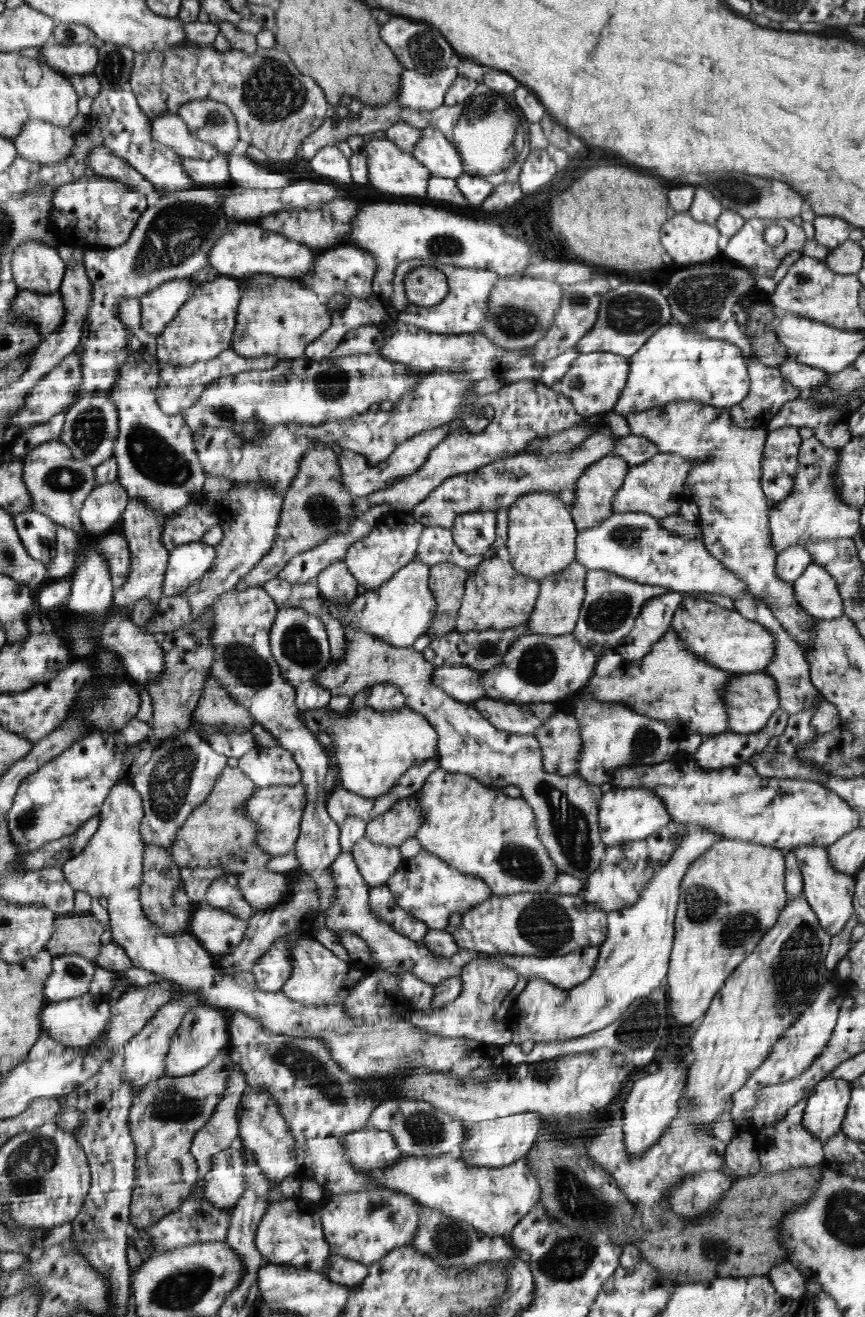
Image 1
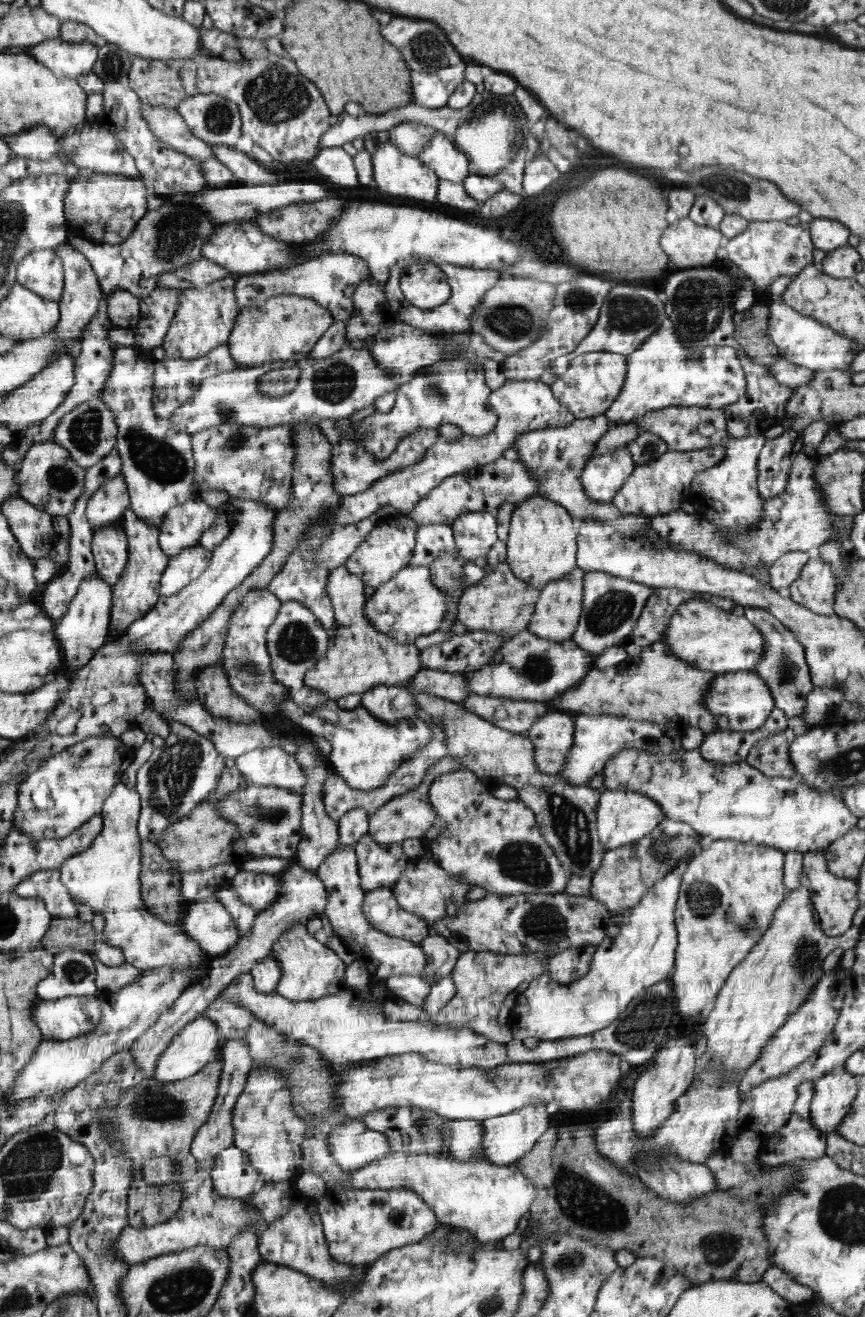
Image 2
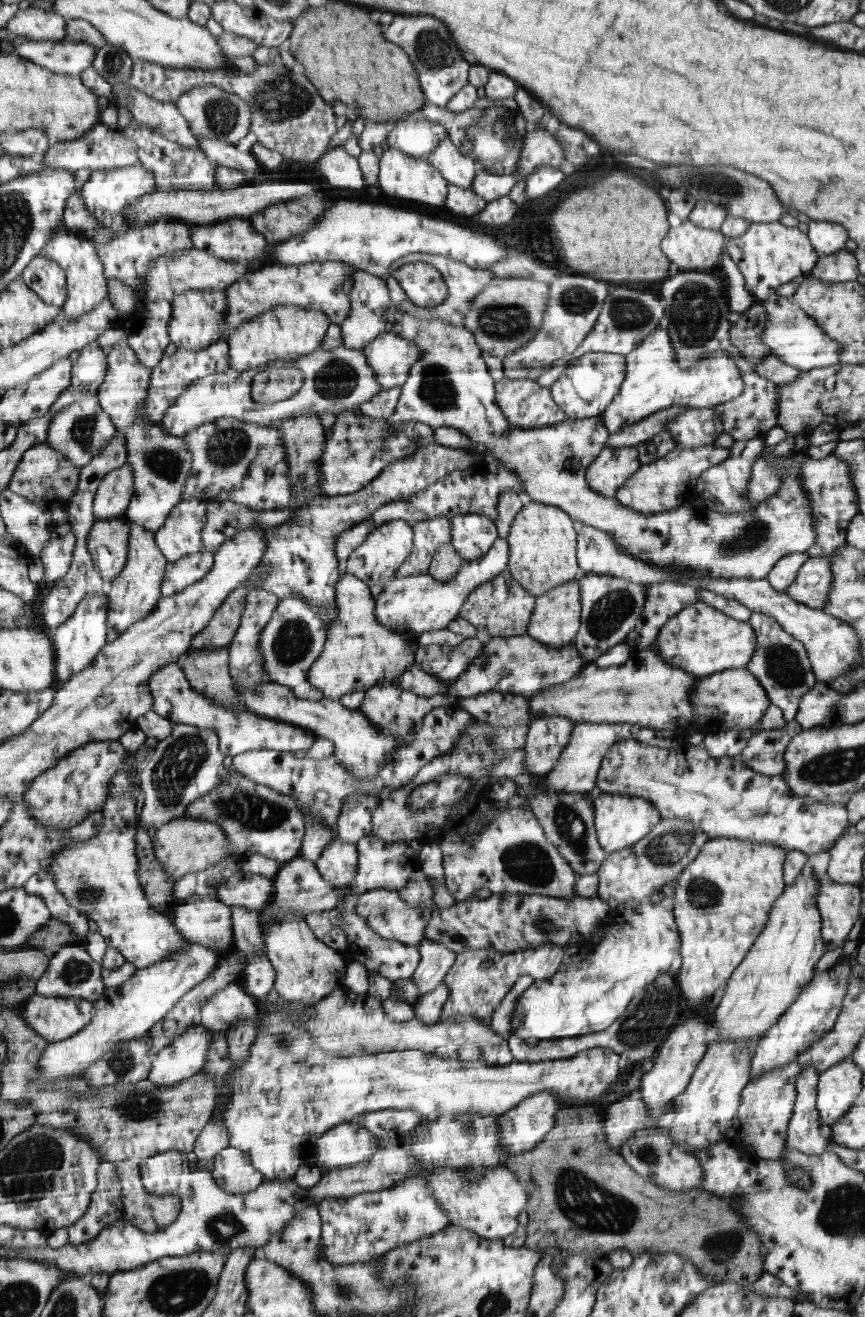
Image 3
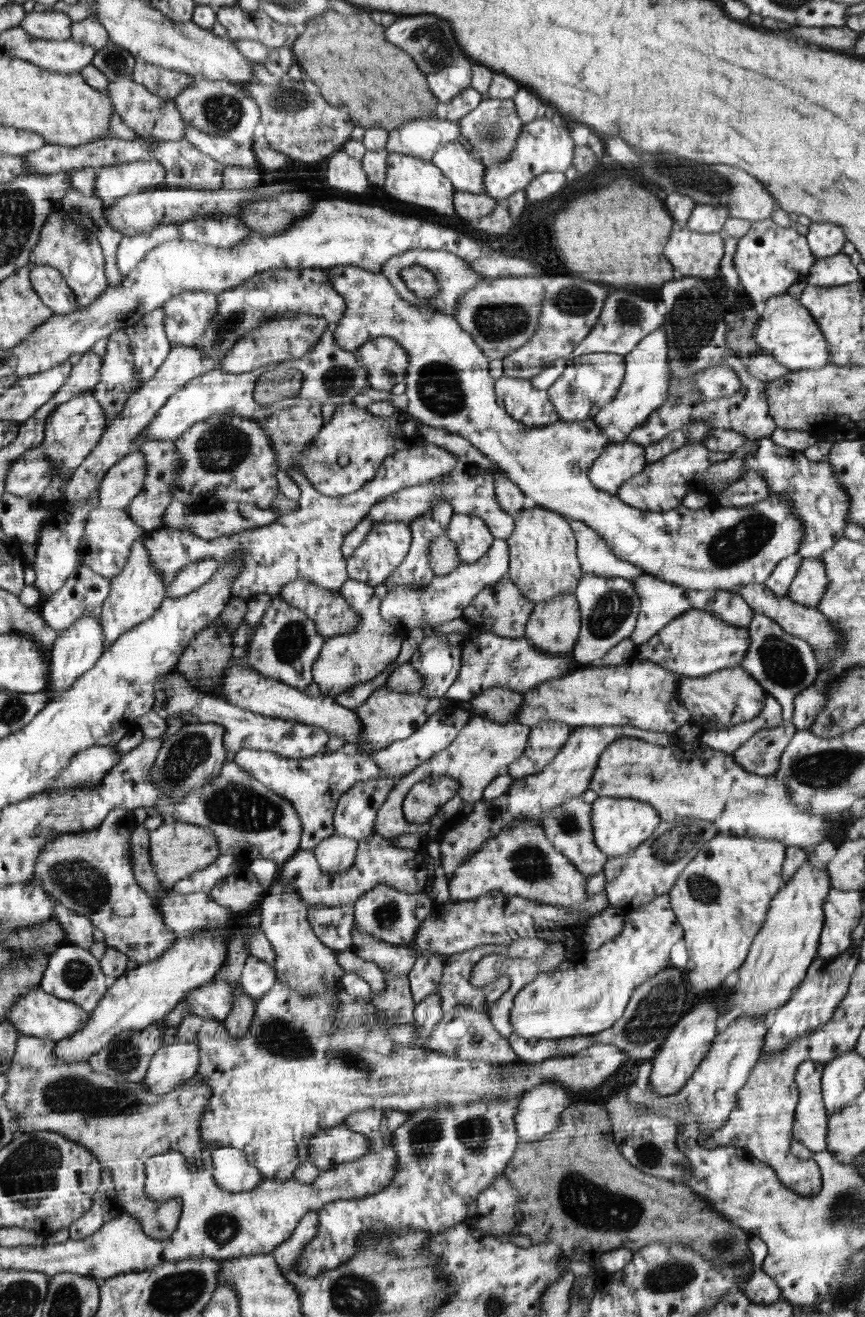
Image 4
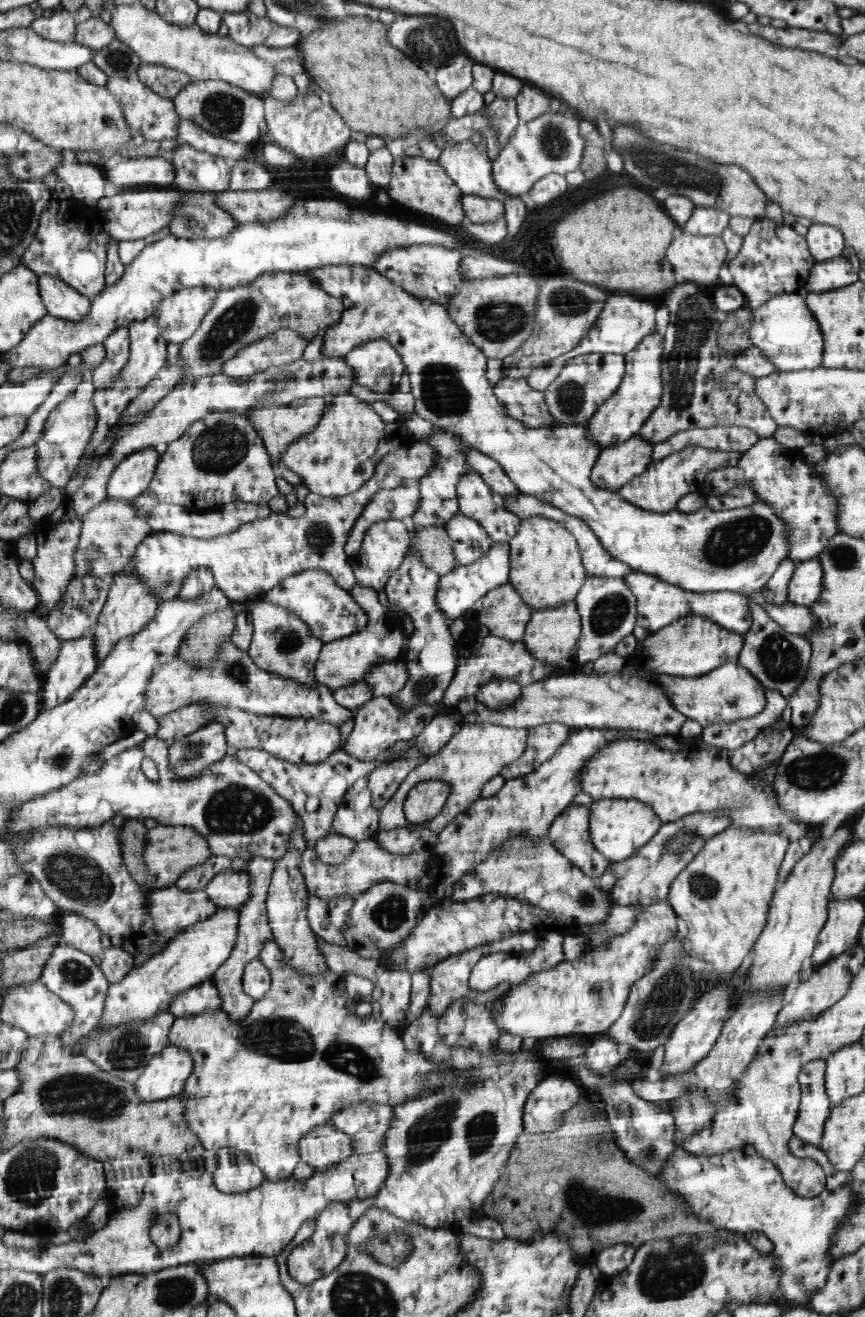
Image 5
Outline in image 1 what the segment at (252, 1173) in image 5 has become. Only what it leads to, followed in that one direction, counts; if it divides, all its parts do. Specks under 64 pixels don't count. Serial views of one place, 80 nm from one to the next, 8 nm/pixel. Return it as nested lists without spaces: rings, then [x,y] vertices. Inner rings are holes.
[[[237,1144],[212,1158],[210,1171],[205,1172],[204,1195],[218,1209],[232,1209],[246,1190],[244,1150]]]

